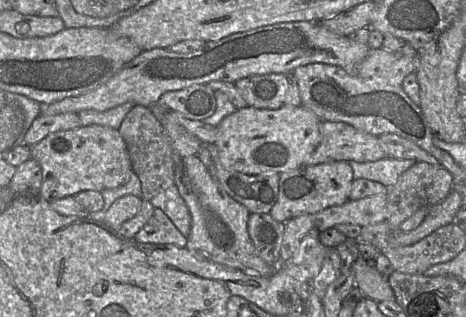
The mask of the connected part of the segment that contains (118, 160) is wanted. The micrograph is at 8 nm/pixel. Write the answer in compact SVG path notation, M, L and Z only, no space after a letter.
M102 125L51 133L31 146L31 158L41 166L39 194L48 202L86 190L101 192L103 189L119 187L129 181L133 172L126 143L119 131Z

